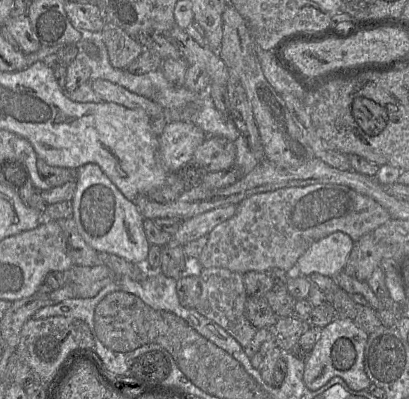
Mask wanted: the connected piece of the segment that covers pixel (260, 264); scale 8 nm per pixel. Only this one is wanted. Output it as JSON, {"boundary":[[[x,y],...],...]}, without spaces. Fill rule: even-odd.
{"boundary":[[[314,184],[281,188],[254,194],[238,203],[235,214],[210,231],[206,246],[197,260],[201,268],[224,268],[240,274],[249,271],[267,273],[272,269],[293,273],[299,257],[316,241],[334,232],[343,232],[356,242],[390,219],[390,214],[376,201],[343,185]]]}

